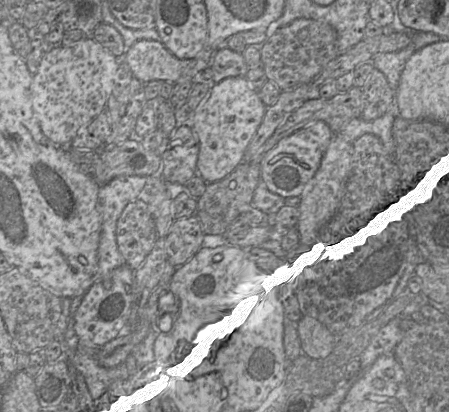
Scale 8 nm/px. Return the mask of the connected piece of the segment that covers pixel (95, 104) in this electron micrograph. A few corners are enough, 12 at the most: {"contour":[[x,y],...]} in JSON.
{"contour":[[92,36],[52,46],[32,76],[48,141],[106,110],[119,59]]}

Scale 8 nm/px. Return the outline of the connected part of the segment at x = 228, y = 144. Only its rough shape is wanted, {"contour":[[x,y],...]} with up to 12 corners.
{"contour":[[245,76],[197,107],[198,174],[227,179],[266,105]]}

